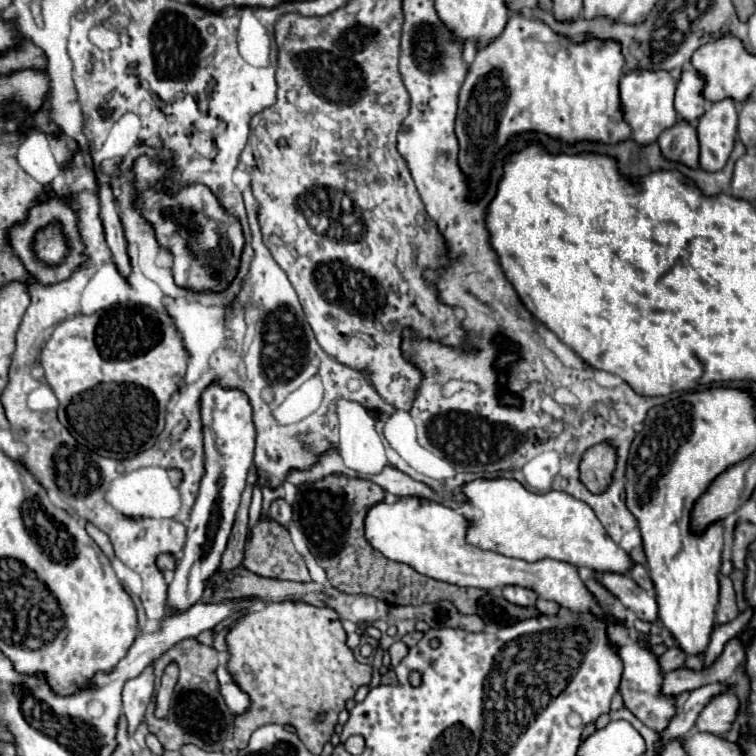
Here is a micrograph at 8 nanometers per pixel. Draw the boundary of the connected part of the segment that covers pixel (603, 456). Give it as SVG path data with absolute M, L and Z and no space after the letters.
M597 444L589 448L581 460L581 482L591 492L603 492L603 488L607 488L611 482L615 460L615 450L609 444Z

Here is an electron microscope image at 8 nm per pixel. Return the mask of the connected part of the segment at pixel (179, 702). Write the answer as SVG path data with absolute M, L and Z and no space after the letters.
M185 638L171 646L157 662L155 662L155 680L159 684L161 674L169 662L179 664L179 682L173 692L173 700L169 706L167 718L155 718L153 716L153 702L147 706L145 722L149 724L149 732L159 738L165 750L181 750L185 744L195 744L197 748L205 752L221 752L227 740L227 734L233 724L233 716L219 692L219 682L215 668L219 664L217 650L213 646L199 644L197 638Z

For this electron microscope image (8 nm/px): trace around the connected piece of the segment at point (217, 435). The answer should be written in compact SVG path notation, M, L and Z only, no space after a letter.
M215 384L209 386L201 396L201 418L207 474L201 480L201 490L189 516L183 558L177 564L173 580L169 582L167 614L181 614L201 600L205 582L219 568L219 560L227 546L227 538L231 534L231 526L241 502L241 494L247 486L247 474L253 466L255 426L251 422L249 398L241 390L223 390Z

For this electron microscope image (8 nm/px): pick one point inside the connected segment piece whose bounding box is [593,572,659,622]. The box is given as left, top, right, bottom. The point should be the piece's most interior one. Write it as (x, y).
(642, 603)

